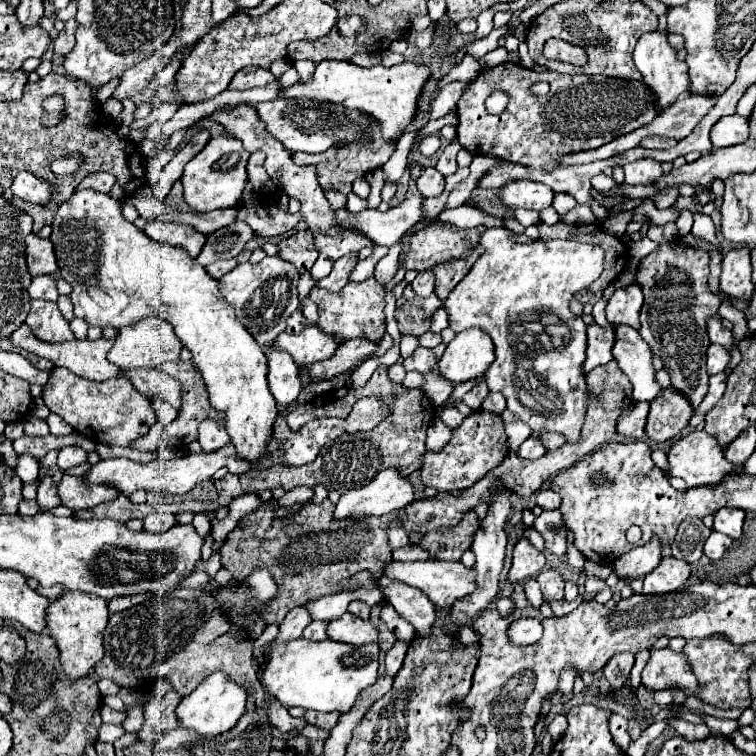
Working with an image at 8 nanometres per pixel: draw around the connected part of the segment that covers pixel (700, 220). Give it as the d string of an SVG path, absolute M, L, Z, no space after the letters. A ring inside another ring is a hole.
M696 213L693 215L693 221L691 233L695 237L722 249L721 242L716 236L716 229L710 216L703 213Z

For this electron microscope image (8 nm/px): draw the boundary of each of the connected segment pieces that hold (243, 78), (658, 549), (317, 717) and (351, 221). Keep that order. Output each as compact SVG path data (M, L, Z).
M246 66L242 70L236 72L236 76L232 78L228 90L250 90L250 88L260 88L260 86L268 86L272 84L276 78L268 68L260 68L260 66Z
M652 538L648 544L644 546L636 546L630 552L622 554L618 560L614 560L614 572L620 580L628 578L634 580L638 576L648 574L650 570L654 570L660 564L662 558L662 546L658 544L660 538Z
M306 710L306 714L304 714L306 722L310 722L310 724L314 724L326 732L330 732L338 724L338 716L340 714L334 714L334 712L326 714L326 712L316 712L316 710Z
M412 196L408 200L404 200L402 204L394 206L394 208L388 208L386 212L380 212L380 210L362 210L362 212L350 212L346 208L340 208L336 210L336 226L342 228L342 230L356 230L360 234L364 234L374 246L394 246L400 242L400 236L414 224L420 220L420 206L422 206L422 196Z

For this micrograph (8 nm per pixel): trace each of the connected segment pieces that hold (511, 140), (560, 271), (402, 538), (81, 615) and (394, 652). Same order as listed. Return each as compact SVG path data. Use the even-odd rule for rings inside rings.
M506 62L502 66L492 66L492 68L484 68L478 72L478 76L468 84L468 88L464 90L464 94L458 100L458 142L462 144L462 148L466 148L472 154L490 154L498 160L506 160L506 162L518 162L522 166L530 166L530 168L538 168L538 170L554 170L558 168L558 158L562 154L576 154L582 150L590 150L590 148L598 148L602 144L608 144L610 140L628 134L640 126L646 126L648 122L654 120L656 116L656 104L654 104L654 94L642 84L642 82L628 82L628 80L616 80L616 78L606 78L606 76L584 76L584 74L556 74L556 72L534 72L530 68L524 68L520 64L514 62ZM534 82L548 82L550 84L550 92L546 96L532 96L528 92L530 84ZM492 90L506 90L510 94L510 102L504 110L504 114L492 116L484 110L484 100L488 98L488 94Z
M506 227L486 228L480 244L486 252L472 266L444 302L450 314L450 328L464 332L470 328L484 330L496 346L496 360L486 370L486 384L490 392L502 392L508 410L532 430L560 432L566 442L578 442L580 428L586 414L586 380L580 372L586 350L586 324L572 314L570 300L578 290L587 288L600 276L604 250L592 244L574 240L542 241L542 245L518 244L514 232ZM550 312L550 322L538 322Z
M398 520L390 522L390 526L386 528L386 534L390 540L390 548L400 548L400 546L408 544L408 534L406 534L406 530L402 530L402 526L398 526Z
M66 590L58 600L54 600L46 610L48 634L56 640L60 650L60 666L70 680L84 678L104 656L102 632L108 624L108 606L104 598L86 592Z
M398 640L398 642L392 646L392 650L386 652L386 658L384 658L386 676L396 676L396 674L398 674L398 670L402 668L402 662L404 662L404 658L406 658L406 650L408 650L408 646Z

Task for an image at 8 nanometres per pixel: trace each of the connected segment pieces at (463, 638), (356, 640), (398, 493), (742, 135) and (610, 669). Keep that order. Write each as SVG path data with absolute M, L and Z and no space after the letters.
M462 626L460 630L457 630L455 636L465 646L475 644L479 641L479 635L471 627L467 626Z
M344 612L340 618L328 624L328 638L346 642L352 646L364 646L378 642L378 628L368 620L362 620L350 612Z
M382 470L370 484L360 490L348 490L340 496L334 520L366 518L392 514L414 500L412 484L398 474L398 470Z
M736 114L718 120L710 130L710 140L714 148L742 144L746 138L748 138L748 120Z
M622 652L622 654L616 654L614 658L610 658L610 662L604 666L604 676L606 676L606 680L610 682L612 692L620 690L622 684L628 680L634 662L634 654Z

